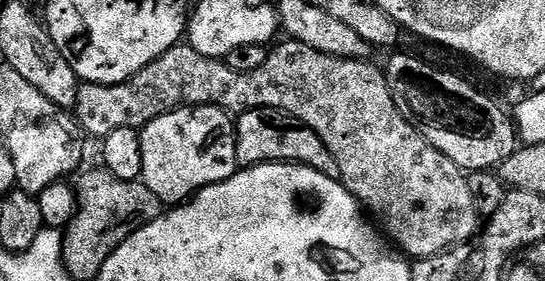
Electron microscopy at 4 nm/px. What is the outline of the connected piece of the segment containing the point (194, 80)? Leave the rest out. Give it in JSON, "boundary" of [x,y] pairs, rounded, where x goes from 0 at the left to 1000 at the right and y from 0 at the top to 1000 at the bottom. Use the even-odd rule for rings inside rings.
{"boundary":[[[527,139],[521,149],[521,160],[506,157],[492,185],[486,224],[479,224],[472,253],[428,253],[415,214],[369,196],[369,181],[356,174],[349,153],[319,160],[233,288],[213,302],[147,299],[136,413],[161,491],[187,495],[222,452],[261,466],[281,423],[339,374],[389,374],[426,409],[466,388],[505,388],[510,402],[552,423],[563,459],[589,480],[596,523],[604,523],[604,552],[618,566],[629,658],[661,733],[688,754],[686,783],[699,804],[701,826],[749,918],[800,915],[833,872],[857,868],[881,826],[883,776],[868,715],[868,680],[861,680],[859,619],[807,530],[778,502],[774,480],[741,423],[736,395],[728,395],[728,367],[721,367],[721,338],[714,324],[710,263],[697,235],[694,246],[686,231],[686,214],[650,217],[639,203],[574,181],[574,167],[560,167],[560,153],[550,146]]]}

